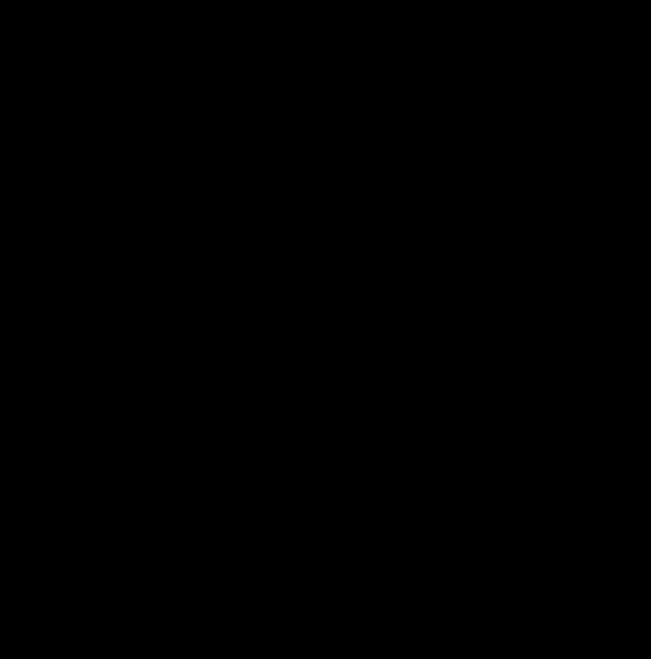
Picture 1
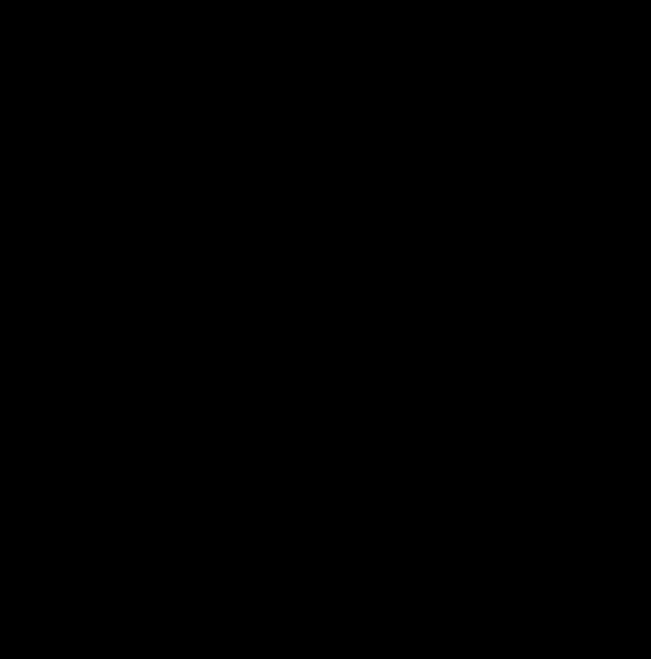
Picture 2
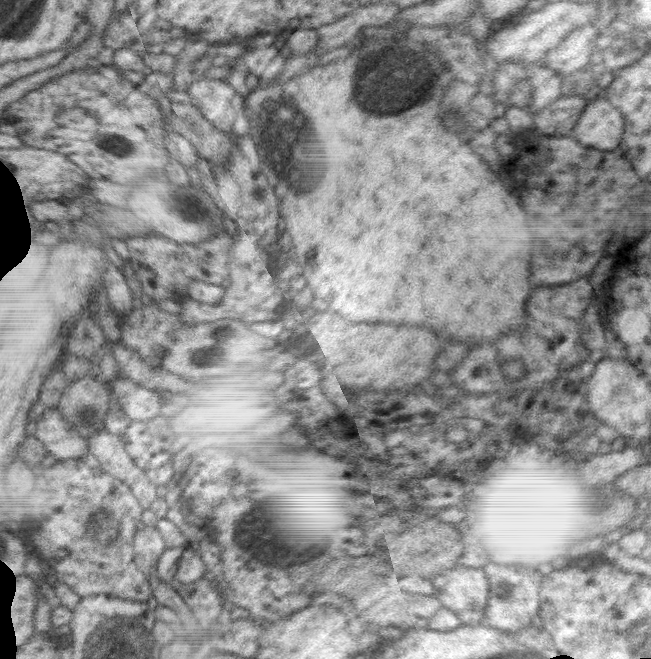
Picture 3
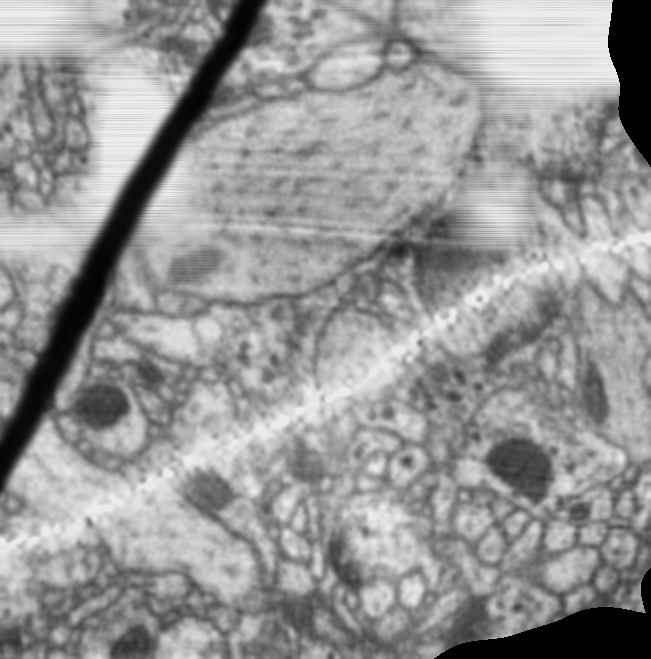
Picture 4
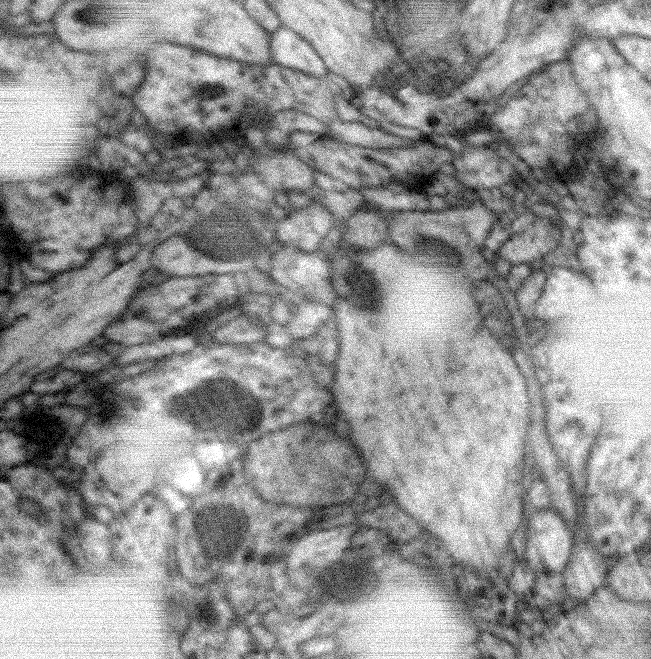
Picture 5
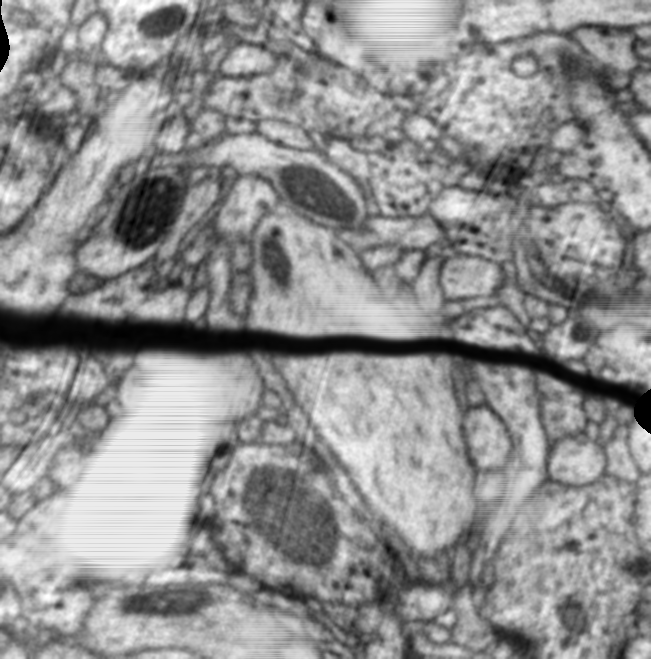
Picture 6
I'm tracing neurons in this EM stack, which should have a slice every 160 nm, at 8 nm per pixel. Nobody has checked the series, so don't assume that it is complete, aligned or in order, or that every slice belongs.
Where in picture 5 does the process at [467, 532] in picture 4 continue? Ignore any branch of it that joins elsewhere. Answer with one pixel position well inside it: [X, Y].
[95, 541]

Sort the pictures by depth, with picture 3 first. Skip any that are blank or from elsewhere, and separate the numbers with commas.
3, 5, 6, 4

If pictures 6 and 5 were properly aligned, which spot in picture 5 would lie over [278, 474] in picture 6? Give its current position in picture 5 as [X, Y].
[337, 552]

